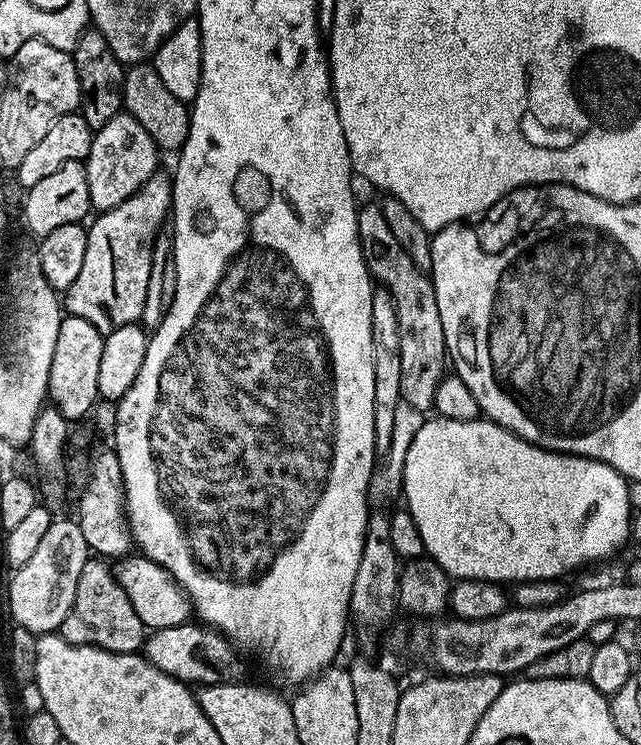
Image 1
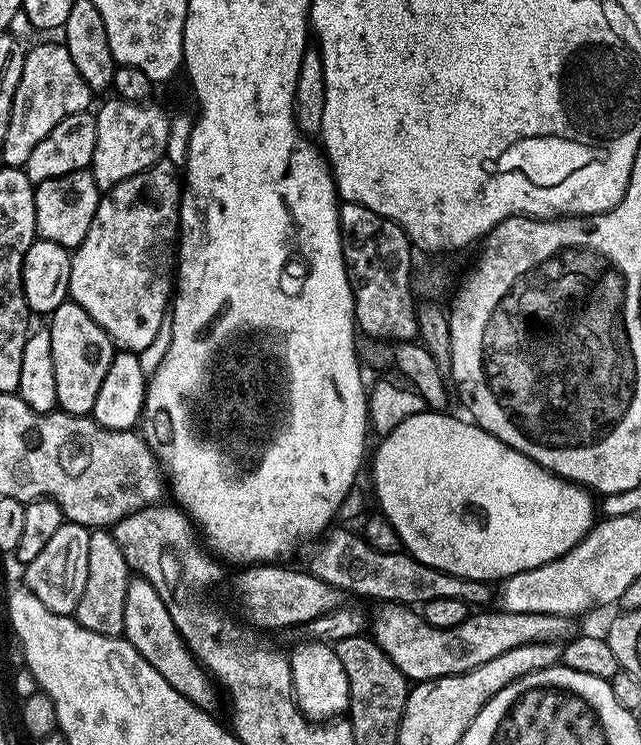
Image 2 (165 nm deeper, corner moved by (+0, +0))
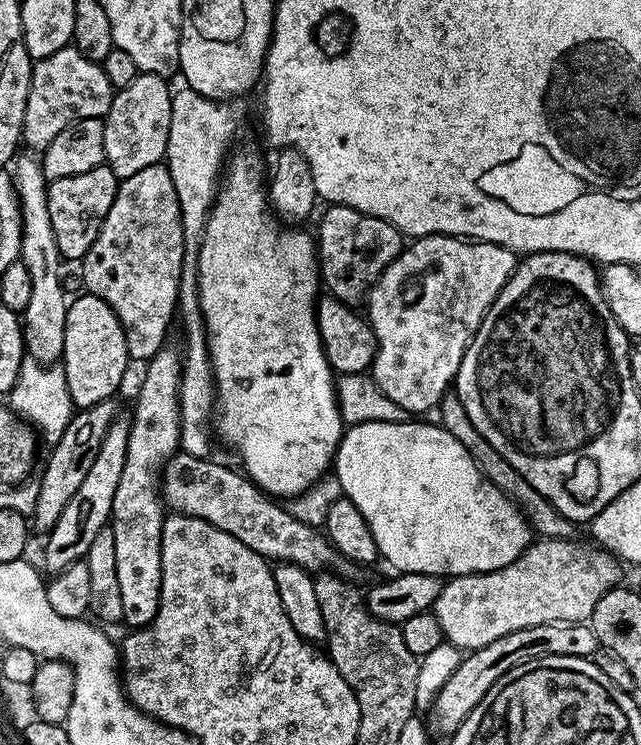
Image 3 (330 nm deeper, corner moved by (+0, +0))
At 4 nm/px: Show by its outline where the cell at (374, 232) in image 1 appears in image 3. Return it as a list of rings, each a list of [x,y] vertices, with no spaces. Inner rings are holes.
[[[328,204],[325,209],[324,213],[322,213],[323,211],[319,213],[319,216],[321,215],[320,225],[317,226],[316,232],[314,231],[320,279],[323,287],[334,298],[338,298],[344,304],[359,305],[359,300],[361,303],[371,292],[380,275],[386,270],[386,266],[390,266],[390,262],[394,262],[394,258],[398,258],[404,251],[405,237],[397,228],[390,226],[390,222],[386,222],[382,218],[374,218],[370,214],[362,214],[350,206]]]

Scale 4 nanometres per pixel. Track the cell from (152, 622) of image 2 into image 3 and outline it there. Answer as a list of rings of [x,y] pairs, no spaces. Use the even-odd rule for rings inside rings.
[[[165,346],[158,349],[147,361],[144,381],[136,396],[136,409],[130,412],[128,445],[126,446],[126,466],[122,466],[122,478],[118,478],[118,490],[114,490],[114,506],[110,517],[110,527],[114,534],[114,551],[118,561],[118,587],[122,593],[123,623],[129,629],[145,628],[156,616],[162,590],[162,526],[166,515],[166,505],[162,499],[162,476],[165,464],[176,455],[180,448],[180,377],[182,352],[178,347]]]

